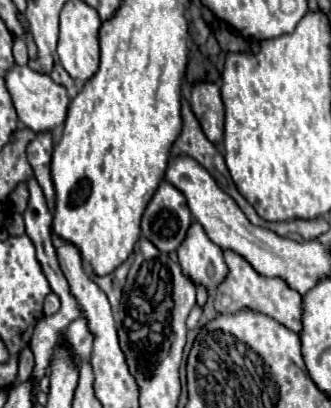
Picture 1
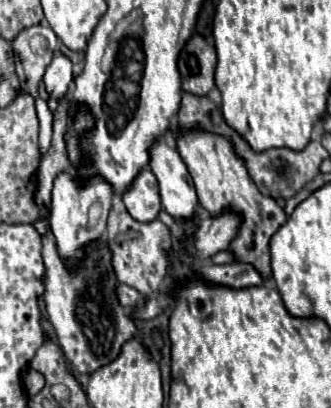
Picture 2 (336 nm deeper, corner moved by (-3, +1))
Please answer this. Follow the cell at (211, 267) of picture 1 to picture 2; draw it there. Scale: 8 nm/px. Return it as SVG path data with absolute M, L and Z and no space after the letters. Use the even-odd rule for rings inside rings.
M163 137L151 145L151 171L157 177L159 197L165 211L175 219L193 219L197 195L191 175L179 153L167 145Z

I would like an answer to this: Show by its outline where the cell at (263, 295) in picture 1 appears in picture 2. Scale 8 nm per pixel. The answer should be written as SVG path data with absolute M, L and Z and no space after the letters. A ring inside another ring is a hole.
M175 127L175 129L169 129L167 135L173 137L175 147L193 177L199 205L203 205L211 215L219 215L227 207L243 215L241 231L233 239L229 251L235 253L237 261L251 263L267 279L271 275L269 239L285 223L287 219L285 211L277 205L273 197L265 197L263 193L259 193L257 185L251 181L251 175L247 173L245 161L235 153L235 145L231 145L227 137L203 131L199 127L195 129Z

